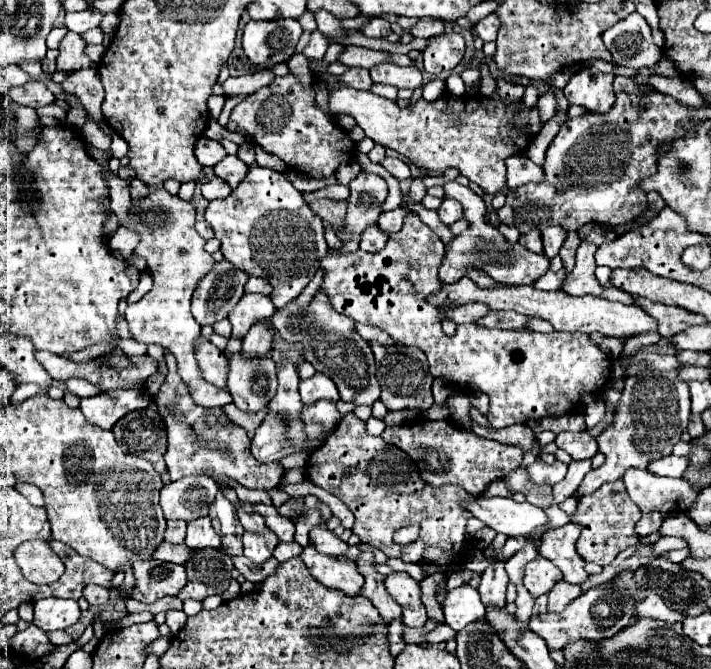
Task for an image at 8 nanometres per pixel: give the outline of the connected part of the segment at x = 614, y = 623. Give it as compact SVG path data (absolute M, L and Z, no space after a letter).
M626 571L618 575L614 581L600 585L596 589L590 589L588 593L580 595L562 613L542 613L538 617L532 617L528 627L538 637L542 637L550 651L564 649L570 643L576 641L600 641L604 637L612 637L622 627L626 627L634 615L634 603L642 599L646 593L644 589L638 589L632 581L632 571Z

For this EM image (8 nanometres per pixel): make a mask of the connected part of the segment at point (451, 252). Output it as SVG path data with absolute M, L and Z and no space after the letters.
M446 181L442 185L442 189L444 189L446 197L458 197L458 201L464 207L464 217L470 223L468 231L456 235L456 239L446 247L446 255L444 255L440 273L438 273L442 283L456 283L464 275L466 267L478 267L478 269L486 271L492 279L508 283L508 285L530 285L532 281L536 281L538 277L542 277L548 271L550 259L546 255L530 253L520 243L518 245L510 245L500 235L498 229L494 229L490 223L484 221L484 213L486 213L484 201L482 201L480 195L472 193L470 187L464 187L464 185L456 183L456 181Z

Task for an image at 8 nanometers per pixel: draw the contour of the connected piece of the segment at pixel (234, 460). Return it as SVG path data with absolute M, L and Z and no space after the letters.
M164 351L168 375L162 383L158 395L154 397L160 415L164 417L168 431L168 451L164 455L170 481L178 481L190 475L224 475L238 481L248 489L268 489L276 487L282 475L278 463L260 463L250 455L250 439L246 431L224 417L222 409L204 409L194 405L184 381L176 371L176 359L170 351Z

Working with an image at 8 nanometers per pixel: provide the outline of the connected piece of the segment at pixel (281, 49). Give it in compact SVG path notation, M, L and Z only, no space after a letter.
M296 19L278 21L250 21L244 27L244 53L252 65L288 61L302 35Z

